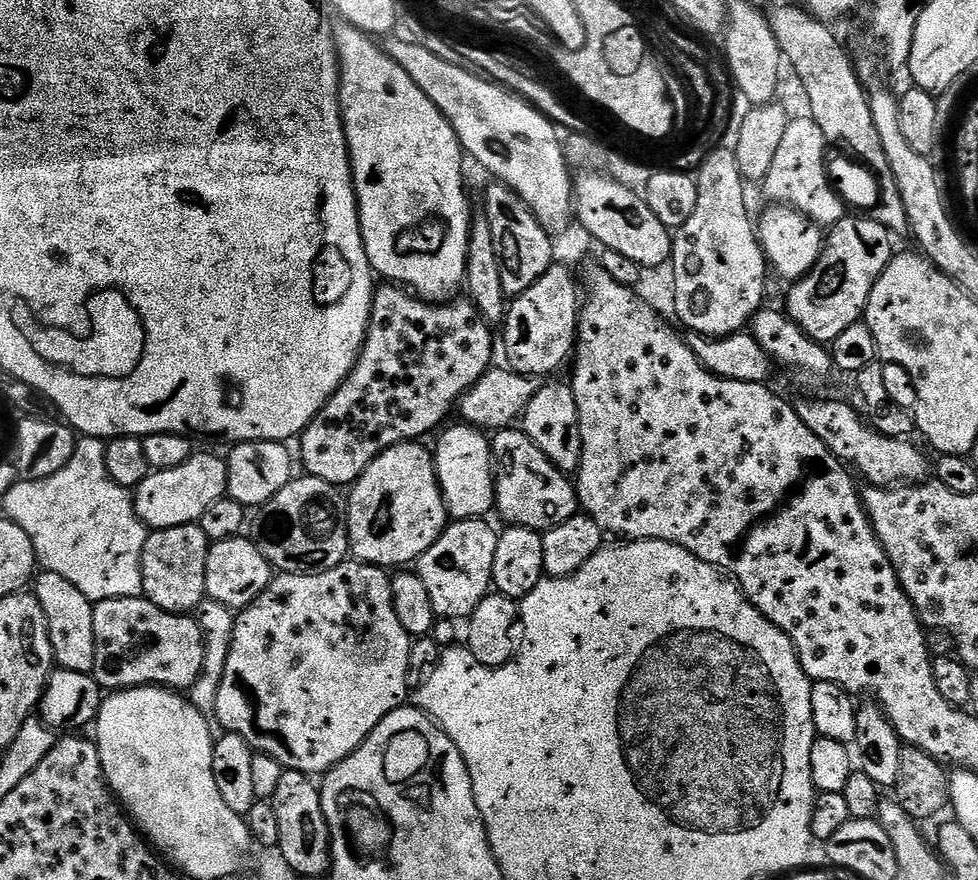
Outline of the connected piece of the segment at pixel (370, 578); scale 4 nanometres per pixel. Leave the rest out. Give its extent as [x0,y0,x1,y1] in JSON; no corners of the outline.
[216,562,413,774]

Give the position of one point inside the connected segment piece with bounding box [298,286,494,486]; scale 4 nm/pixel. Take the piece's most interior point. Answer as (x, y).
(420, 358)

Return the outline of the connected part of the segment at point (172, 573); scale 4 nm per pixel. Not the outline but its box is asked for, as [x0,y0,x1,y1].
[142,523,210,614]

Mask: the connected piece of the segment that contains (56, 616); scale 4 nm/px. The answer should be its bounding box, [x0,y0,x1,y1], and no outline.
[34,570,94,674]

